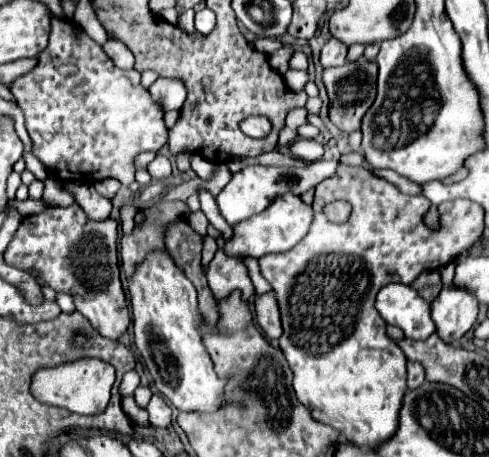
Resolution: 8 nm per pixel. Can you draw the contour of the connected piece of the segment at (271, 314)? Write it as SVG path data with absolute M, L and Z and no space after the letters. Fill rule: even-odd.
M265 292L255 296L255 312L257 312L257 322L263 330L263 334L271 340L277 340L281 336L281 320L279 320L279 308L273 292Z

